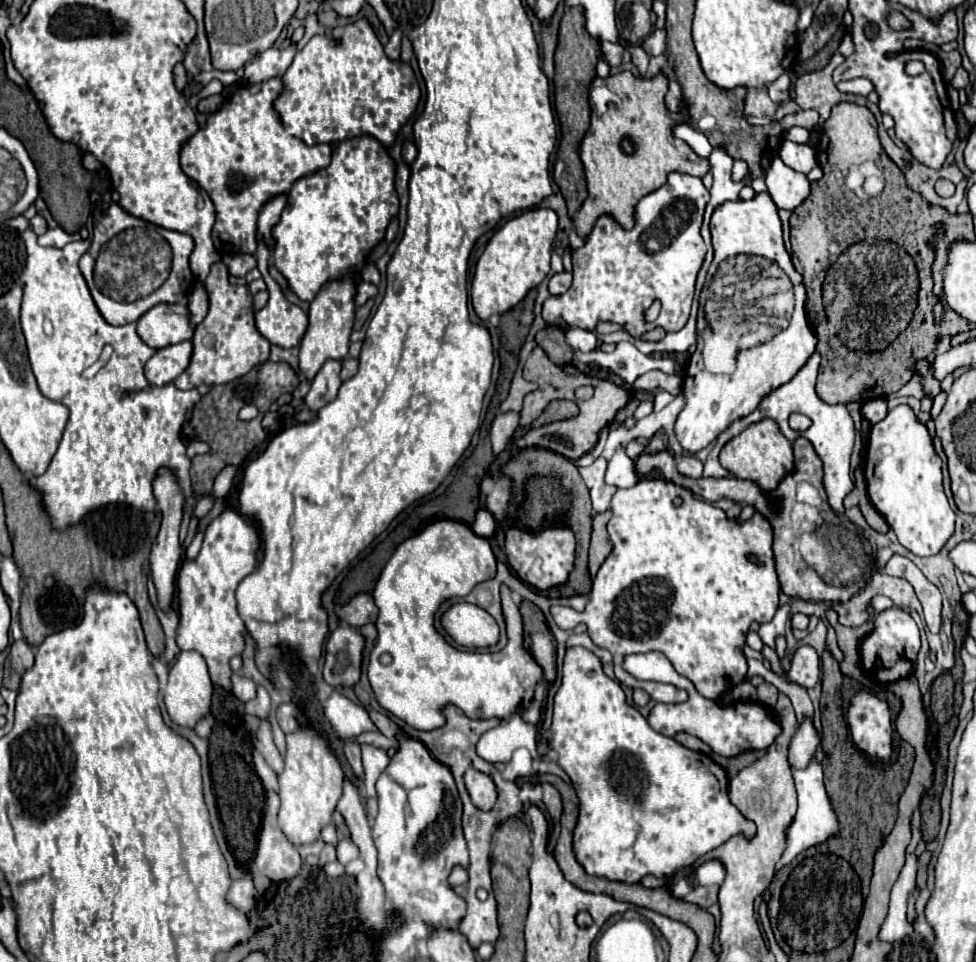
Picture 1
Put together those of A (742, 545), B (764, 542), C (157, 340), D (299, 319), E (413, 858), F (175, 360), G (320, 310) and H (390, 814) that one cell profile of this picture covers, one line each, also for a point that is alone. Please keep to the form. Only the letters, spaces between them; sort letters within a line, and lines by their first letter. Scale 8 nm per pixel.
A B
C
D
E H
F
G

